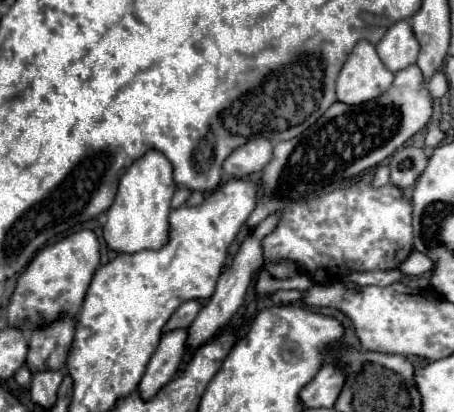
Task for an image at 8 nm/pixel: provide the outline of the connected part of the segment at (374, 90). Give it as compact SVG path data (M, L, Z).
M359 41L337 77L337 99L359 105L379 97L393 83L393 73L379 59L375 45Z

